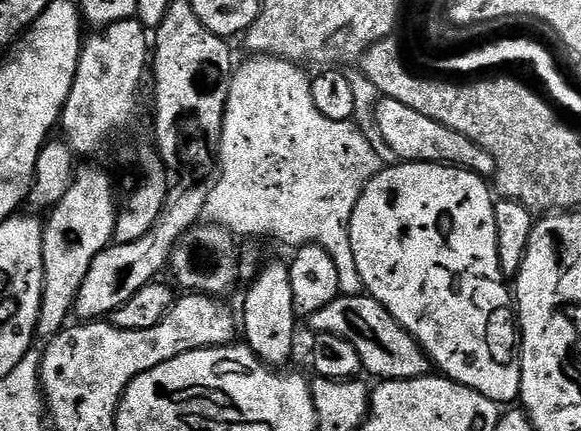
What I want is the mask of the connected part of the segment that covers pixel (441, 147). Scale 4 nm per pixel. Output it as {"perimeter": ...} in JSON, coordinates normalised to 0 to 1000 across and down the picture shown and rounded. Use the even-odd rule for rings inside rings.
{"perimeter":[[[654,225],[651,234],[645,246],[645,292],[652,299],[661,334],[682,357],[682,369],[697,376],[761,376],[764,385],[792,385],[797,394],[812,394],[833,418],[843,415],[854,401],[849,362],[842,362],[842,353],[814,334],[807,316],[793,316],[793,306],[780,306],[780,297],[766,297],[766,288],[752,288],[752,278],[738,278],[738,269],[725,269],[725,260],[716,260],[713,251],[688,241],[675,227]]]}

